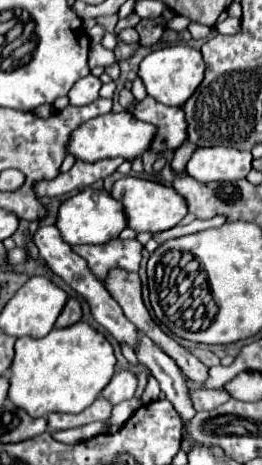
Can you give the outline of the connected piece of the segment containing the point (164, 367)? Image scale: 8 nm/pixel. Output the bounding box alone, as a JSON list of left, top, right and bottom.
[134,331,196,431]

